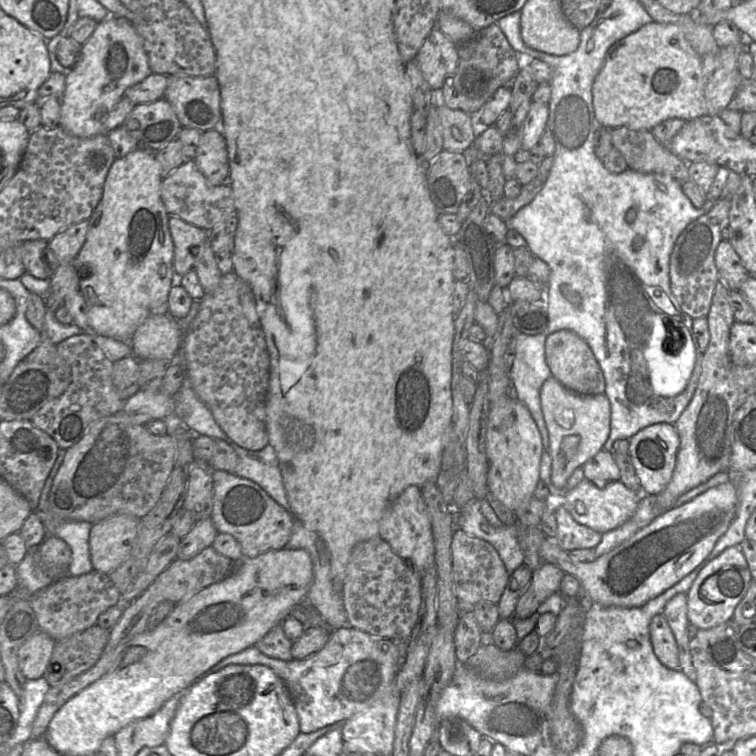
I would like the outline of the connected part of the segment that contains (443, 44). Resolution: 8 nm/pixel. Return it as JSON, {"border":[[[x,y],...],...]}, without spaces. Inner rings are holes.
{"border":[[[434,27],[418,50],[416,62],[429,87],[434,91],[440,91],[446,79],[456,70],[458,63],[458,47],[437,27]]]}

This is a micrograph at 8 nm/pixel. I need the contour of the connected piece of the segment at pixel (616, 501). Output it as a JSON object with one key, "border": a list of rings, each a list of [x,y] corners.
{"border":[[[583,479],[561,501],[555,503],[562,503],[573,519],[579,524],[604,534],[616,529],[634,514],[640,496],[627,488],[620,480],[609,482],[604,486],[597,486]]]}

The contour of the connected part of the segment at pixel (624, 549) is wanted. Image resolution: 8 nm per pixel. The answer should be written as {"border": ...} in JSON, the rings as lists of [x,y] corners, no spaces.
{"border":[[[735,477],[730,481],[712,487],[681,506],[672,507],[660,513],[647,526],[637,531],[608,553],[592,561],[579,562],[569,552],[561,549],[555,541],[545,538],[539,555],[544,563],[554,564],[564,573],[572,574],[581,583],[582,598],[602,606],[634,608],[643,606],[659,596],[694,570],[710,554],[717,540],[726,532],[737,510]]]}

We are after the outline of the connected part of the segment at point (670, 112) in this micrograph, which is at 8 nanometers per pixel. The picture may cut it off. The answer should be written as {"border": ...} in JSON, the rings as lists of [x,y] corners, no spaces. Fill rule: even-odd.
{"border":[[[652,21],[617,41],[607,50],[592,86],[599,125],[651,131],[668,119],[689,121],[708,115],[702,58],[674,24]]]}

